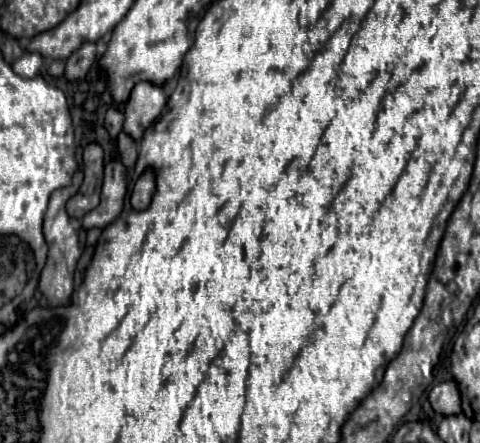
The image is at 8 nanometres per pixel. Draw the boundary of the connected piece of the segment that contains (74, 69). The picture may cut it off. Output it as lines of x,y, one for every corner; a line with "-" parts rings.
84,43
66,59
66,77
82,79
96,61
96,43

